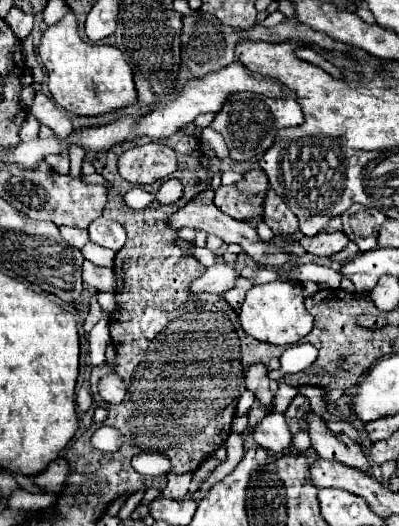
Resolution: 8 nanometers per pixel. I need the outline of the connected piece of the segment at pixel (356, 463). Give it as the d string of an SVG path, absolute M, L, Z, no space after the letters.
M315 411L305 415L305 421L309 425L309 435L311 435L311 447L315 449L315 453L323 459L335 459L343 465L355 467L355 469L363 469L369 471L369 463L361 451L361 447L351 441L347 435L341 433L333 433L327 429L325 421L321 415L317 415Z

